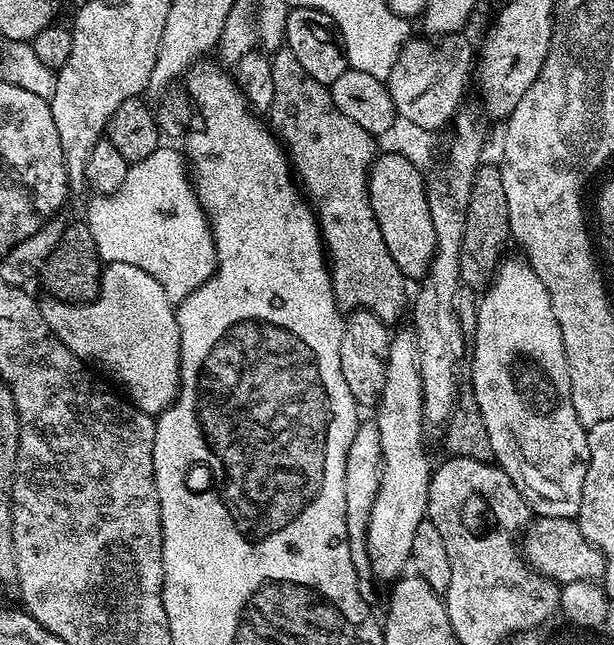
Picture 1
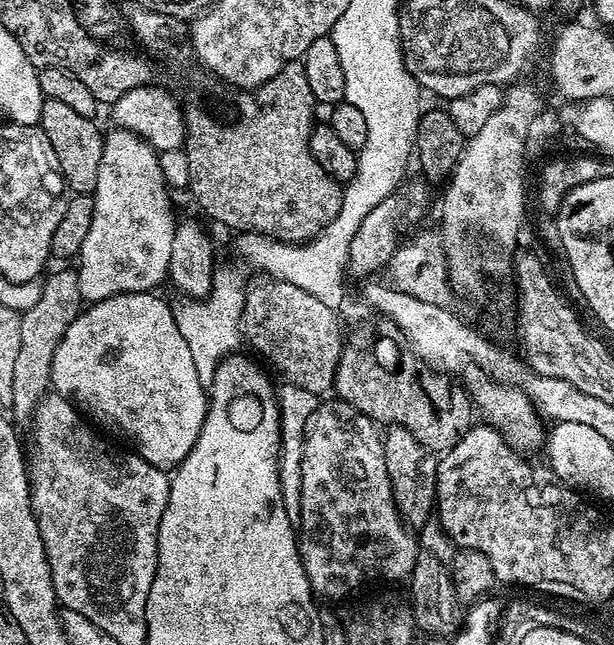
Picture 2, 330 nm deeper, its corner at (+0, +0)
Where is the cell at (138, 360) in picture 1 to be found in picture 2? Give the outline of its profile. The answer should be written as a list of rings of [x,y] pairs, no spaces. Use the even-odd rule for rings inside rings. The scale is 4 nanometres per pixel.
[[[155,291],[131,292],[121,296],[111,296],[105,300],[97,300],[89,303],[81,311],[80,315],[70,322],[62,342],[58,342],[58,350],[54,350],[54,362],[52,363],[51,387],[61,396],[65,396],[76,405],[77,409],[89,421],[101,424],[105,428],[105,433],[113,432],[116,436],[121,436],[124,440],[129,440],[131,451],[137,456],[141,456],[150,466],[158,466],[165,470],[174,470],[190,454],[194,442],[198,442],[198,434],[202,430],[202,422],[208,413],[208,398],[206,395],[206,385],[198,382],[198,372],[194,370],[194,357],[190,354],[190,349],[186,346],[186,338],[182,338],[182,330],[178,330],[176,313],[173,305],[167,304],[162,297],[156,296]]]

